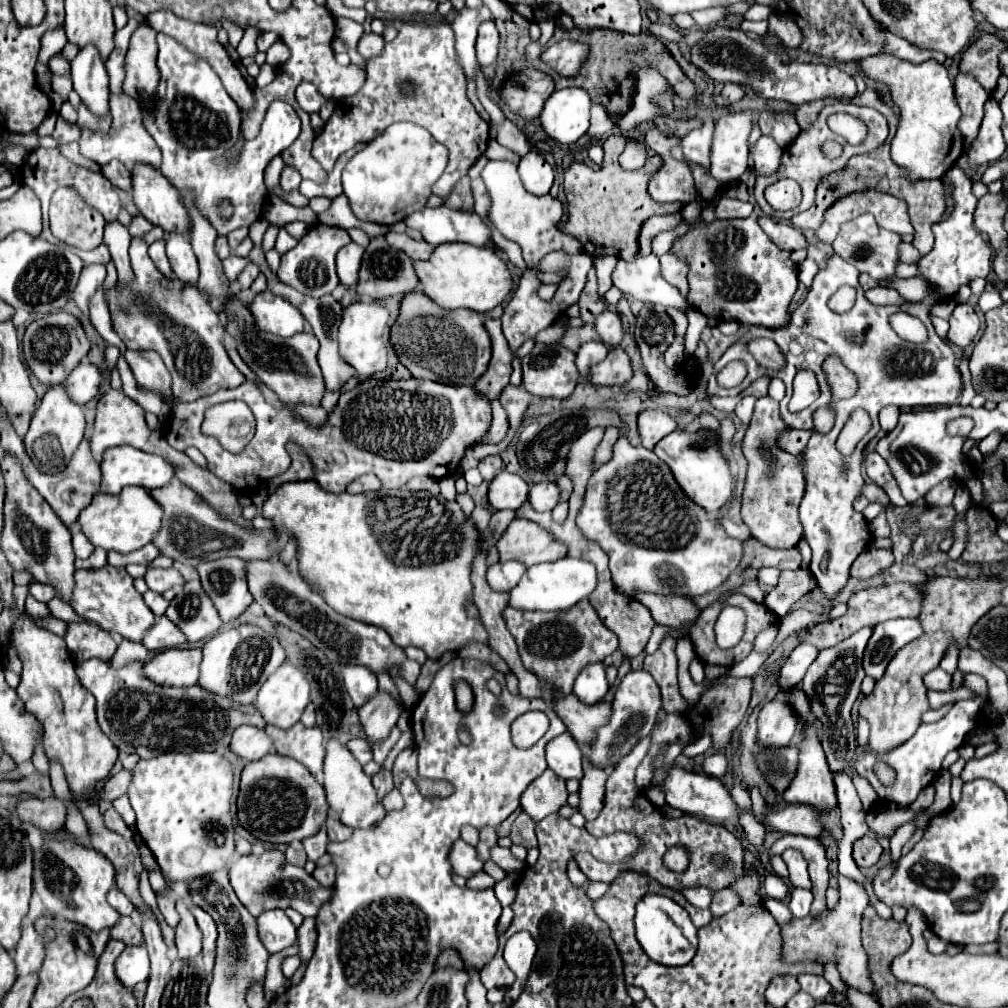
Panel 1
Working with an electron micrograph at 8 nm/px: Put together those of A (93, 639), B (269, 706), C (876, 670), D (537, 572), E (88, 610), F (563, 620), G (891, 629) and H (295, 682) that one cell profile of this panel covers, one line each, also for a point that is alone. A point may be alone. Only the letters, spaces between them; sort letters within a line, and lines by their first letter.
A
B H
C G
D
E
F

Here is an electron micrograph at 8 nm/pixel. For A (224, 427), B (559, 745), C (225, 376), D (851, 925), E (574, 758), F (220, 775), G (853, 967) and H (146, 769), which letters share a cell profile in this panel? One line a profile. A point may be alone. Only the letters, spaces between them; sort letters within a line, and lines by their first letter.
A
B E
C
D G
F H

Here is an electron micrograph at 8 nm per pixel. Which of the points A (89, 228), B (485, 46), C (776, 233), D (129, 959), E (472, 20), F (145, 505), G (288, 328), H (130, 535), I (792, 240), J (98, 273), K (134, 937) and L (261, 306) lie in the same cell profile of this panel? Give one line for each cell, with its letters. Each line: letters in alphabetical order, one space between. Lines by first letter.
A
B
C I
D
E
F H
G L
J
K

